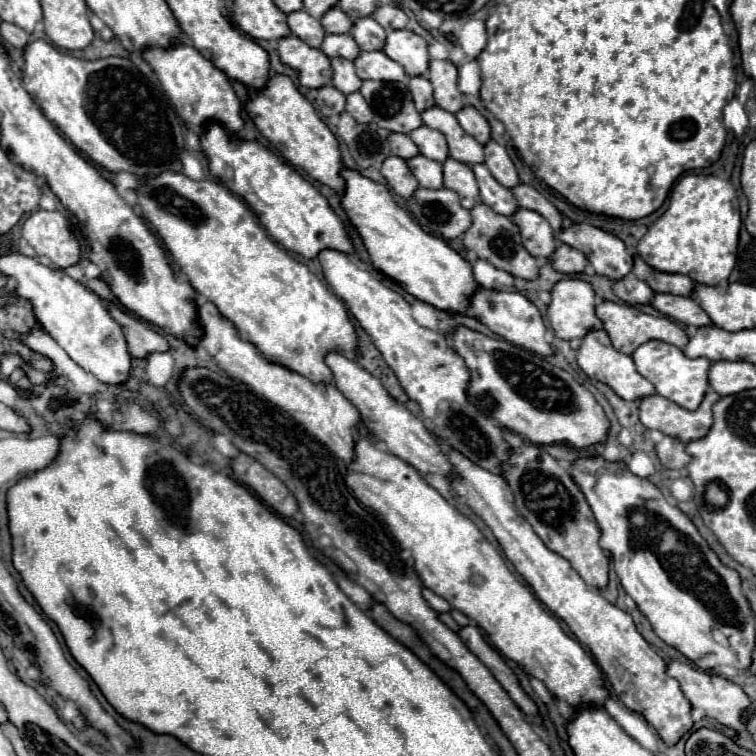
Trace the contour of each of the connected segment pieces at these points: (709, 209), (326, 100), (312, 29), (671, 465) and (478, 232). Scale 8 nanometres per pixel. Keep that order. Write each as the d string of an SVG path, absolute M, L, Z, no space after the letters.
M684 175L670 193L666 213L640 239L636 251L658 271L682 273L702 285L718 285L736 265L738 231L740 211L732 183L716 175Z
M324 85L318 89L318 95L316 95L316 105L320 109L320 113L324 117L330 117L330 115L338 115L344 111L346 107L346 95L340 93L338 89L334 89L332 85Z
M304 9L290 13L288 15L288 25L290 25L290 31L296 37L300 37L302 41L306 41L310 47L320 47L324 37L326 37L326 31L320 25L320 21L314 19L312 15L308 15Z
M664 435L664 439L656 443L656 455L666 469L684 469L690 463L690 457L684 447L686 445L680 439Z
M484 203L474 205L474 209L470 209L470 213L472 213L472 225L464 233L464 247L466 249L472 249L478 257L486 259L488 263L492 263L498 269L508 271L514 277L522 277L522 279L536 279L538 277L536 259L522 247L520 231L508 217L494 213Z

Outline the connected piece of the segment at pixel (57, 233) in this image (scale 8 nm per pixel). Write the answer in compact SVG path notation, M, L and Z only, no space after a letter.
M34 211L24 221L22 237L38 257L46 257L56 269L66 269L80 261L78 239L68 219L58 211Z

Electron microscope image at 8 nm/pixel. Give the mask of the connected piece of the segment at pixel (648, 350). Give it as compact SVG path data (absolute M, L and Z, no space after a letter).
M656 339L642 343L632 353L632 359L636 363L638 373L644 375L656 387L658 395L662 395L662 397L666 397L666 399L678 403L680 407L690 409L690 411L694 411L702 403L702 397L708 389L708 369L710 369L708 359L704 359L704 357L690 359L676 345L656 341Z

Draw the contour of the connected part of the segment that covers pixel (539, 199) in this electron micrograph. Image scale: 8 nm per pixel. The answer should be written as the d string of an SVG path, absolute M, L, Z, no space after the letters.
M520 183L520 185L516 185L512 189L512 193L514 193L516 201L518 201L518 207L532 209L532 211L540 213L552 225L552 229L556 233L562 229L562 215L560 215L560 211L544 195L540 195L534 187Z

